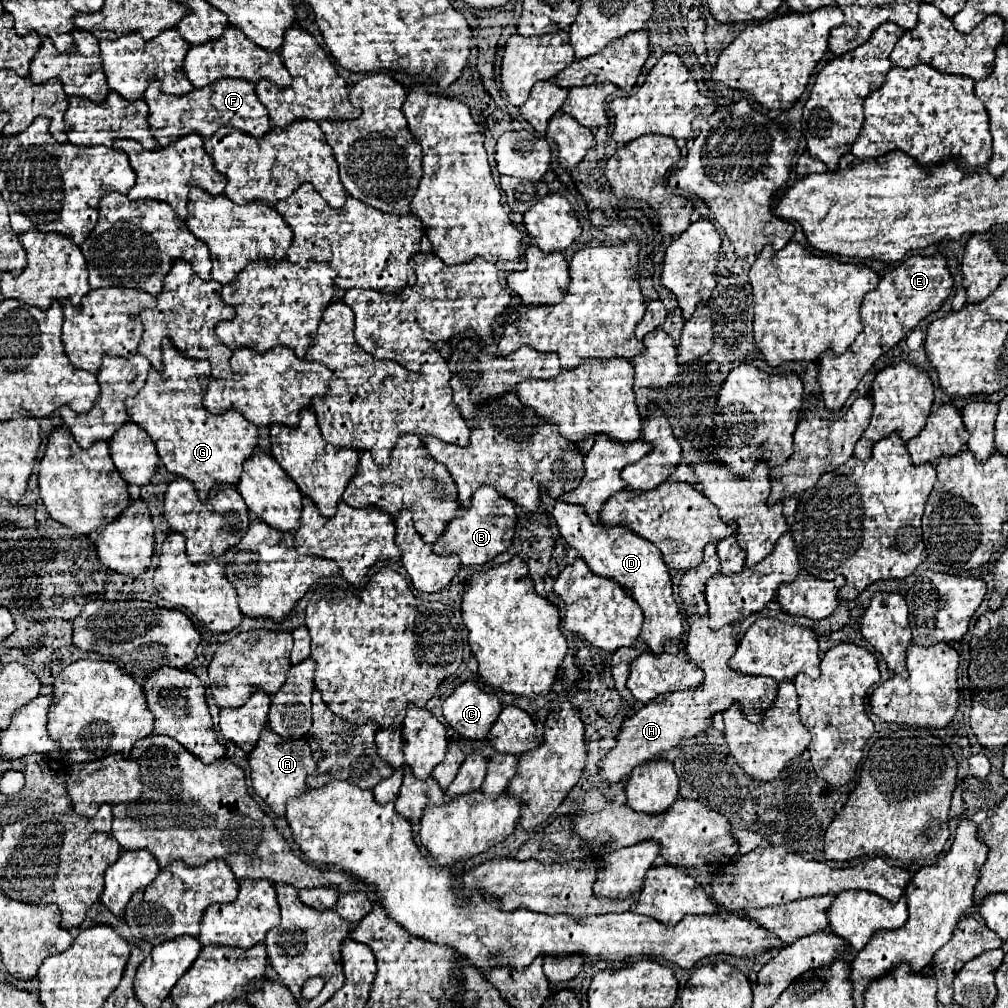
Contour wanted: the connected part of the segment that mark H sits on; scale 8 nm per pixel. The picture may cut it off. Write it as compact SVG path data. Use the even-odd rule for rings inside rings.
M702 566L688 570L678 586L678 596L682 602L682 610L686 616L686 622L690 626L688 642L686 642L686 654L690 660L704 670L706 678L700 690L688 690L688 692L672 692L666 696L660 696L646 706L642 706L634 716L626 718L622 724L622 730L616 738L616 746L600 760L600 778L606 784L616 784L620 780L626 780L630 772L640 766L642 762L654 760L658 754L672 750L682 740L698 736L704 732L710 724L710 718L716 712L728 710L734 702L740 704L740 710L746 716L758 716L762 710L768 710L778 696L778 682L774 678L766 676L746 676L732 672L728 668L728 660L736 652L738 640L732 636L732 626L724 626L718 632L712 632L708 626L708 606L704 600L704 584L708 578L716 574L712 566L706 566L708 572L702 570Z

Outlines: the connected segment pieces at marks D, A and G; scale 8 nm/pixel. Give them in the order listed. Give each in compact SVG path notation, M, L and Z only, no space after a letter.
M546 492L542 494L542 504L556 520L562 538L568 542L568 546L580 552L580 558L588 564L588 568L598 576L614 578L614 582L618 582L626 590L626 594L630 594L638 602L638 606L644 612L644 624L638 638L652 648L652 654L662 654L662 644L666 640L674 640L684 634L680 610L672 596L670 572L662 562L660 550L652 542L646 542L644 538L640 538L624 526L608 528L604 524L594 524L582 510L582 506L558 502L550 498Z
M266 728L248 756L250 770L252 770L252 786L254 792L272 808L272 812L278 818L284 818L286 814L286 802L290 798L302 796L308 790L306 778L316 770L316 762L312 760L312 752L306 740L284 740L278 734L274 734L270 728Z
M170 340L162 342L162 354L164 370L150 370L144 388L126 400L126 410L130 420L154 440L168 472L188 478L198 498L206 500L216 484L238 484L244 462L258 446L258 428L236 410L216 416L204 408L202 398L210 382L210 362L182 356L170 346Z

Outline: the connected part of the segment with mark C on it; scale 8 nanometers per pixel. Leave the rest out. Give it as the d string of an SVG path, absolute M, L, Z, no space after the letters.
M476 682L460 684L442 702L444 720L466 740L484 740L498 718L502 704L496 694L478 688Z

